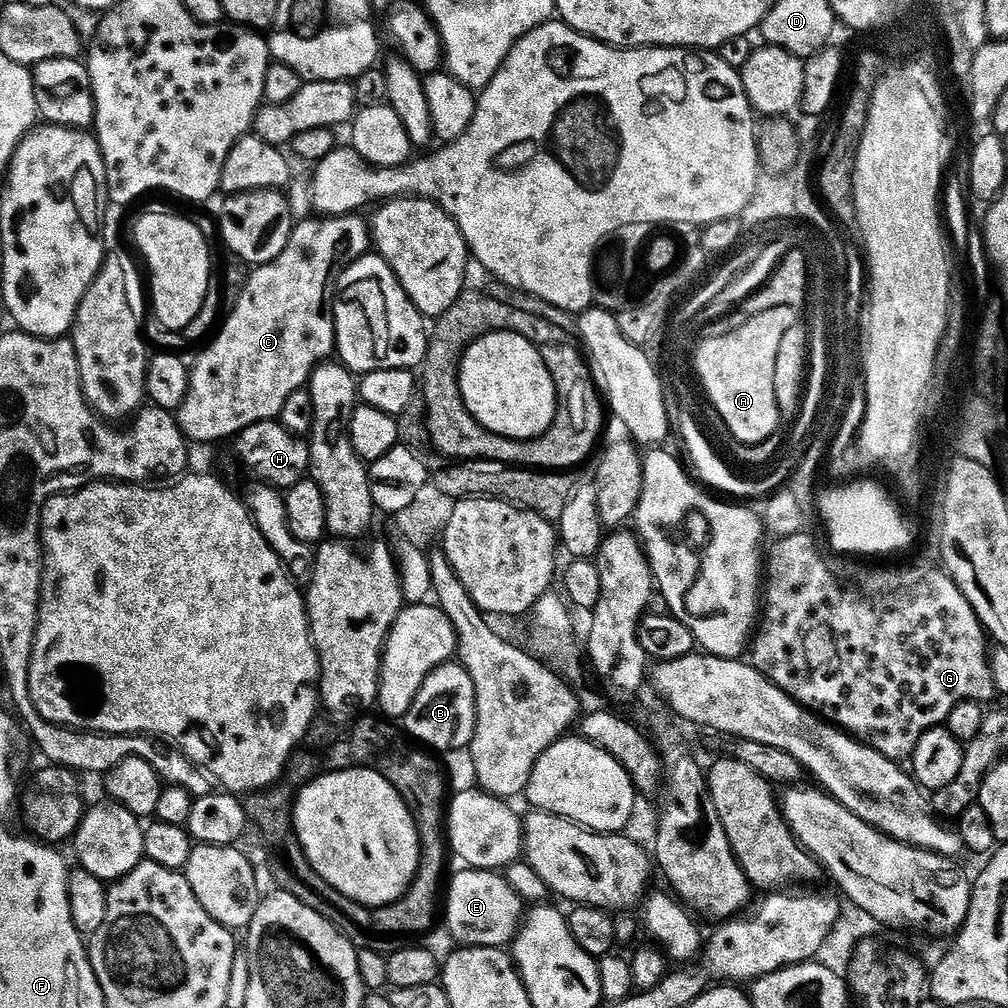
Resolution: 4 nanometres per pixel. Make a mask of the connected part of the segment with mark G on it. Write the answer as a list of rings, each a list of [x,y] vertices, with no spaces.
[[[808,532],[789,535],[775,539],[770,554],[766,556],[764,572],[764,605],[760,619],[750,646],[750,662],[764,677],[779,686],[784,693],[796,700],[804,708],[819,716],[825,723],[835,724],[856,740],[868,744],[878,754],[897,762],[904,762],[911,757],[912,751],[918,746],[922,734],[931,728],[947,725],[951,711],[959,703],[975,700],[980,705],[987,705],[987,700],[997,699],[992,662],[990,659],[990,637],[985,632],[978,614],[970,606],[970,602],[962,594],[959,586],[939,563],[932,564],[924,560],[902,566],[900,568],[880,568],[862,573],[858,580],[850,581],[847,586],[840,584],[839,578],[828,566],[820,554],[815,540]]]

